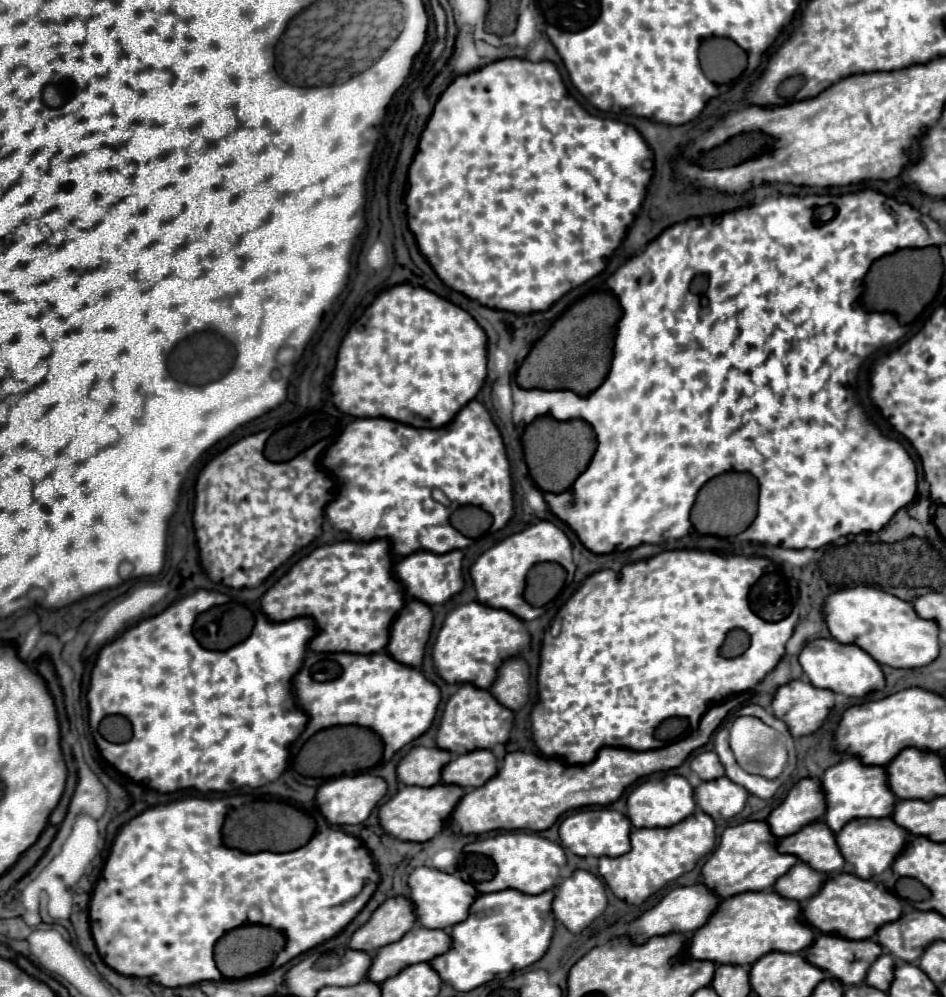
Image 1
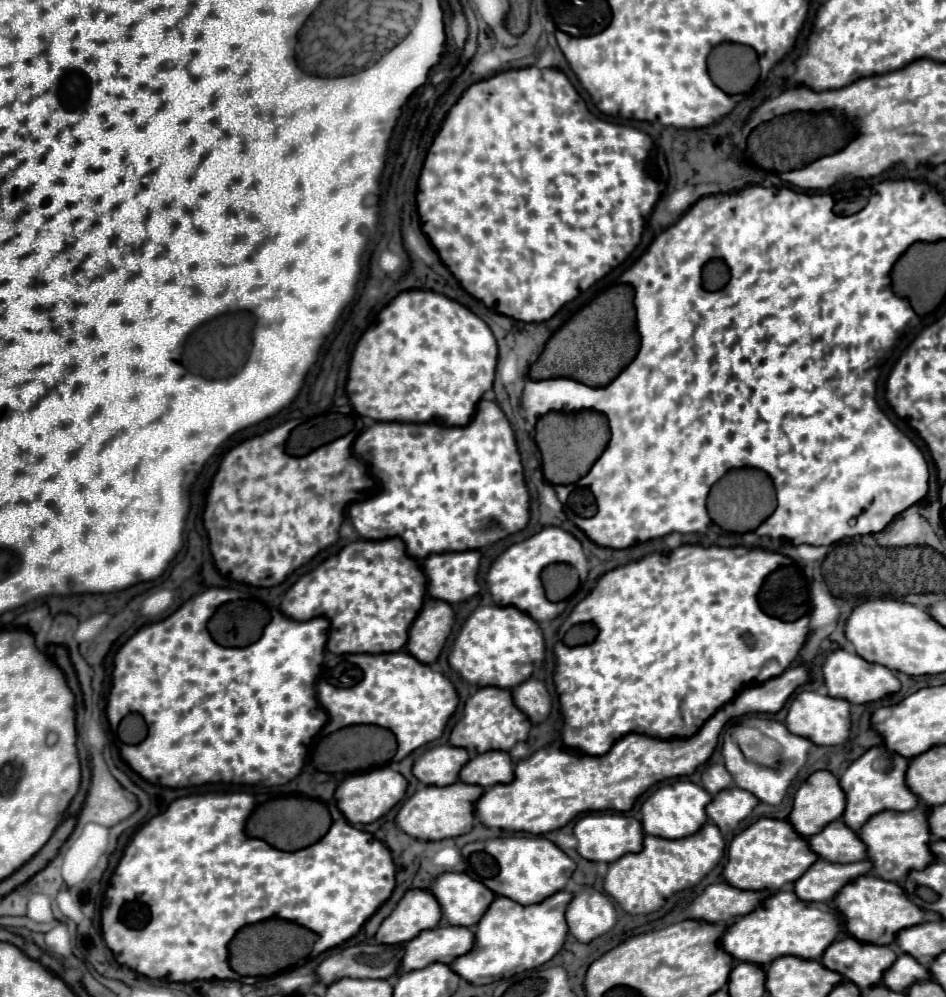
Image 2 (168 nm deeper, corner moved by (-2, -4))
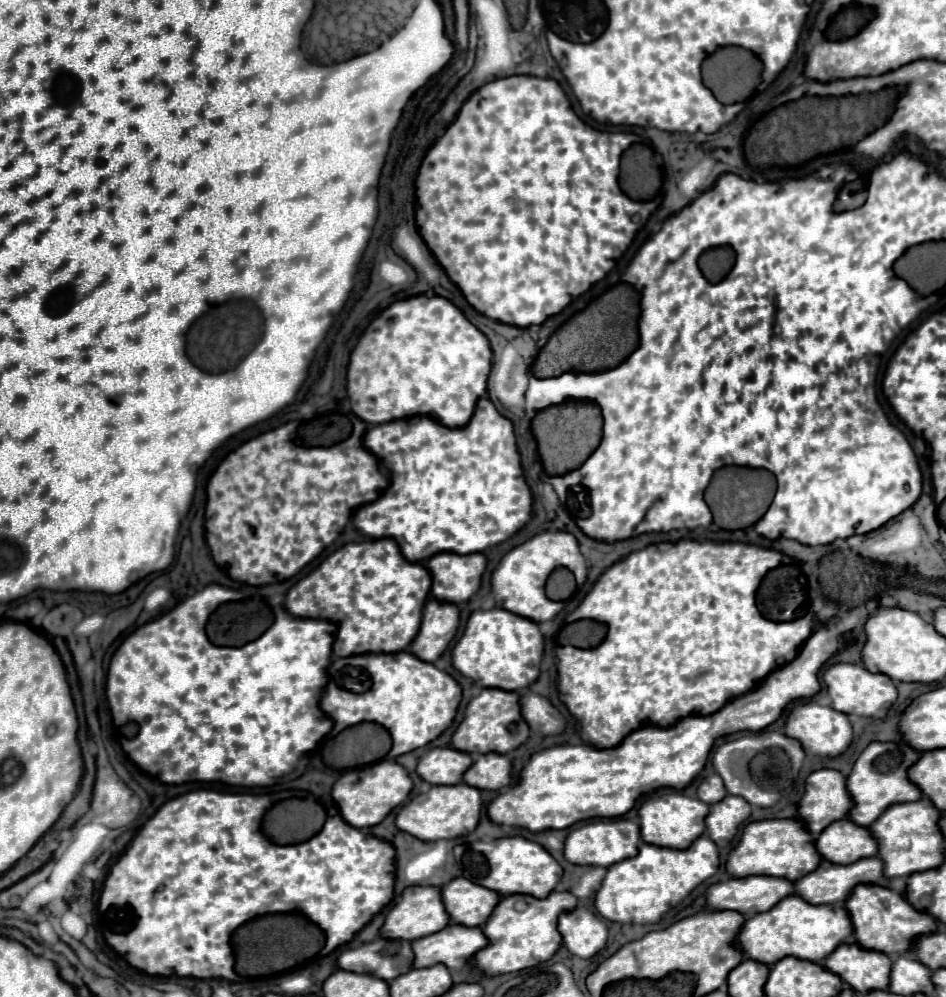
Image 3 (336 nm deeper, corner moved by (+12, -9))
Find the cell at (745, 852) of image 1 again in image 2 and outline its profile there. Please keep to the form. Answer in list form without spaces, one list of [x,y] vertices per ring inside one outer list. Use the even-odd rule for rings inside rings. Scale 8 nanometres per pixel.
[[[760,818],[756,824],[746,828],[742,834],[738,834],[730,848],[728,848],[728,864],[724,866],[724,880],[736,888],[742,890],[780,890],[786,882],[796,882],[814,862],[818,860],[818,854],[812,852],[808,838],[800,836],[794,826],[788,820],[774,820],[774,818]]]

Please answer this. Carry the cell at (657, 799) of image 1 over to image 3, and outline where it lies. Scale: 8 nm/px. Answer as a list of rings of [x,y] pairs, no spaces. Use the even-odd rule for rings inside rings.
[[[664,793],[648,797],[638,809],[642,841],[656,847],[688,847],[698,835],[702,835],[702,819],[706,817],[706,811],[710,811],[706,803],[682,793]]]

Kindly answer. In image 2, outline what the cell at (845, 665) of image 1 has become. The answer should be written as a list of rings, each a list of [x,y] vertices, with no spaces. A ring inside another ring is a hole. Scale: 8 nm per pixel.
[[[846,650],[832,652],[826,658],[824,666],[822,666],[822,674],[824,674],[824,680],[826,680],[830,696],[832,698],[842,698],[842,700],[846,700],[850,704],[876,702],[876,700],[900,690],[900,680],[894,676],[892,670],[888,670],[886,666],[880,666],[880,664],[866,662],[858,654],[846,652]]]

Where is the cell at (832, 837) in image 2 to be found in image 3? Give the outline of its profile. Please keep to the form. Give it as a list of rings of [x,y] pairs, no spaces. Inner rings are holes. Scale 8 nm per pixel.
[[[848,819],[834,821],[828,825],[816,839],[816,851],[822,859],[828,859],[838,865],[850,865],[862,857],[876,855],[874,839],[864,827],[854,827]]]

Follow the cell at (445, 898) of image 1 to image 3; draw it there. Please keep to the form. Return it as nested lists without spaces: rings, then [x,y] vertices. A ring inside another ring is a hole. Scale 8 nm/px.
[[[462,877],[452,879],[440,891],[450,921],[464,927],[480,927],[486,923],[486,915],[490,915],[494,903],[500,899],[494,891],[486,891],[486,887],[478,887]]]

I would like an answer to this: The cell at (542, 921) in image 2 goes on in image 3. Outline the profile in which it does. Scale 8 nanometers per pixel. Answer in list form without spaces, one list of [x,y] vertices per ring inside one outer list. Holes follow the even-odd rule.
[[[552,891],[546,899],[534,899],[530,895],[502,897],[500,903],[494,907],[492,915],[488,917],[486,925],[482,927],[488,945],[470,959],[470,965],[480,969],[484,975],[494,977],[522,971],[542,961],[548,961],[562,943],[562,937],[558,935],[556,929],[558,915],[564,911],[572,911],[574,907],[576,897],[572,893],[558,893],[558,891]]]

